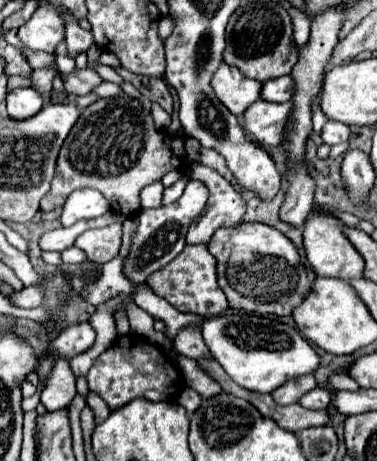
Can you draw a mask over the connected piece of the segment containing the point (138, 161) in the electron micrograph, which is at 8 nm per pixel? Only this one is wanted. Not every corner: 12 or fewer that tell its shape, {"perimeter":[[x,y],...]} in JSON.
{"perimeter":[[127,95],[85,107],[61,147],[43,211],[91,187],[115,213],[193,163],[221,153],[193,137],[151,135],[151,107]]}

